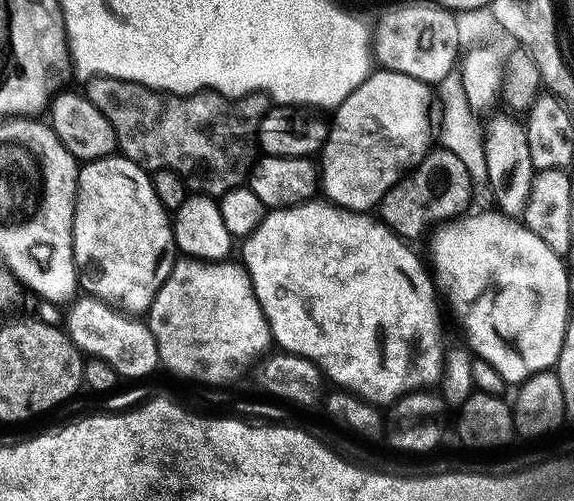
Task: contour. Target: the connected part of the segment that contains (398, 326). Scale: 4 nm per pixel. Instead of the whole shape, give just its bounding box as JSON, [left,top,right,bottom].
[241,200,443,408]

